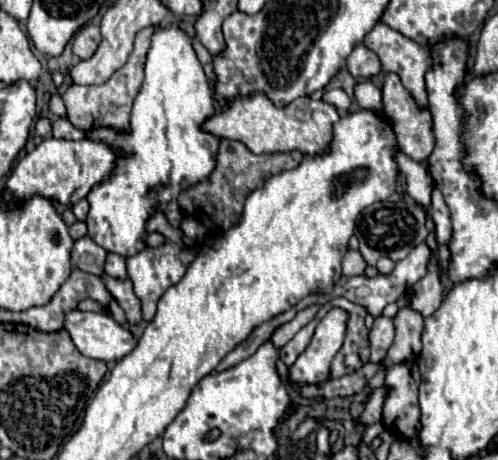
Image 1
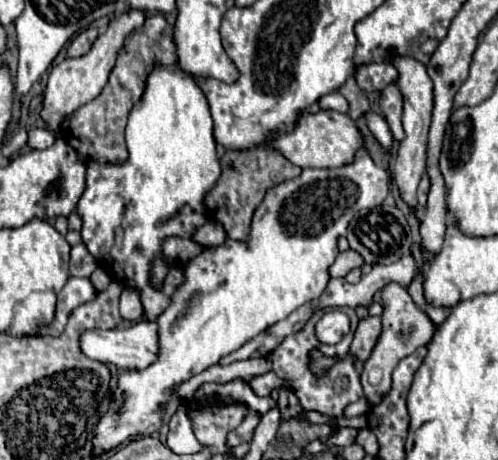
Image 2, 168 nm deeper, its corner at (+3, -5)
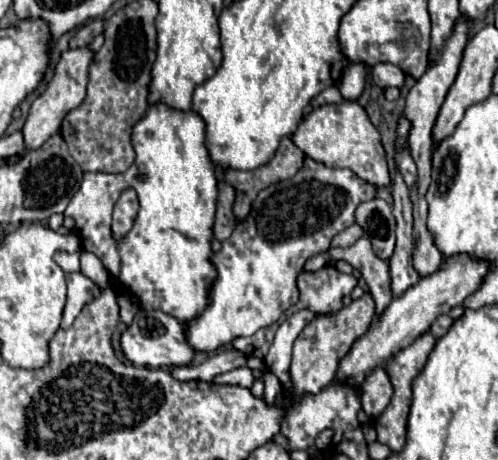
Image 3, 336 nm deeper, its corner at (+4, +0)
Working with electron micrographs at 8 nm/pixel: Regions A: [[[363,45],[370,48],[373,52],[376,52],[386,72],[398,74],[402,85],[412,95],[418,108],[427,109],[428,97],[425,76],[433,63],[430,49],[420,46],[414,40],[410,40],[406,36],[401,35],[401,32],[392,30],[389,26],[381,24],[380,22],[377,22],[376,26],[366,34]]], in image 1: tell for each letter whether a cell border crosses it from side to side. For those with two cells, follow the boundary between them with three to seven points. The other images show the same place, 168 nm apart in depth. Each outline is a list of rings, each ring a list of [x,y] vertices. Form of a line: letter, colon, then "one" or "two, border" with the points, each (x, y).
A: one

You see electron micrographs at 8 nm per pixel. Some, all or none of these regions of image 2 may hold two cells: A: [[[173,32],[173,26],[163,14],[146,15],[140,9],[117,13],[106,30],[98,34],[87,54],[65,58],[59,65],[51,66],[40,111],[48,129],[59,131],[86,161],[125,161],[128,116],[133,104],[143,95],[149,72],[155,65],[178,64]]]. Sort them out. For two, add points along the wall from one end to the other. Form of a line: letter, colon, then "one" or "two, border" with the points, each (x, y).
A: two, border (147, 15), (142, 25), (124, 40), (101, 90), (75, 108), (59, 124), (59, 130)

